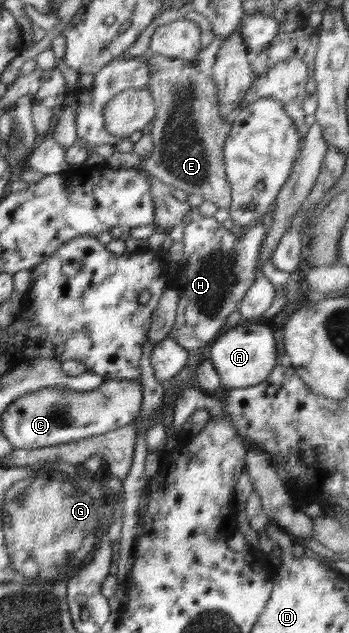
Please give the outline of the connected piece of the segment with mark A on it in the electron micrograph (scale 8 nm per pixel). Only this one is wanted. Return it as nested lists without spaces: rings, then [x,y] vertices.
[[[239,324],[219,336],[209,345],[208,359],[220,376],[222,389],[251,387],[261,383],[277,365],[277,349],[271,327],[265,325]]]

